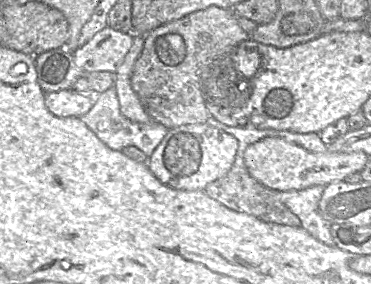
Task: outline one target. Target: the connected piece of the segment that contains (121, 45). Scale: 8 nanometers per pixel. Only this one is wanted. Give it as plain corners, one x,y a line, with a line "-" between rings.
109,26
73,51
76,66
85,74
99,71
116,73
134,42
134,33

